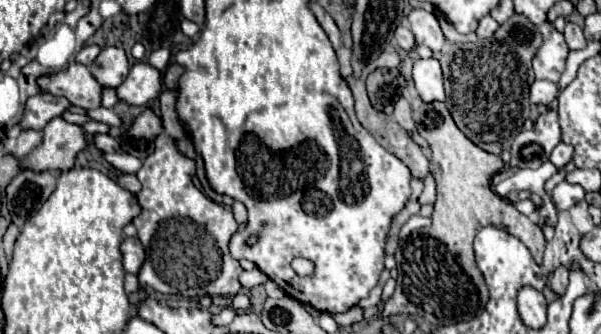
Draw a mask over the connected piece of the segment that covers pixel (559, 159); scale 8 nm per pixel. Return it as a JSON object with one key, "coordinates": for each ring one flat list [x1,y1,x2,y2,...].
{"coordinates":[[557,144,555,146,555,150,551,152,551,156,549,156,549,160,557,166,557,168,561,168,561,166,565,166,569,160,571,160,571,156,573,156,573,148,569,148,569,144]]}

